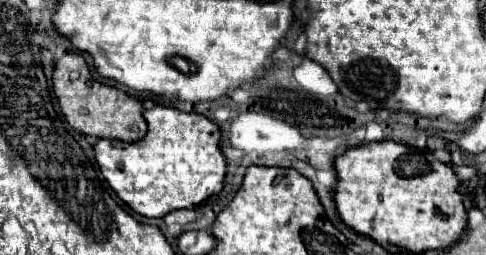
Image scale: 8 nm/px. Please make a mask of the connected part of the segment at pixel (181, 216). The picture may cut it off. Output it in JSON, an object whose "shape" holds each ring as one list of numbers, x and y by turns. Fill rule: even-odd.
{"shape":[[174,210,174,212,164,216,166,224,182,224,182,226,186,226,188,222,194,222,194,220,196,220,194,210]]}

